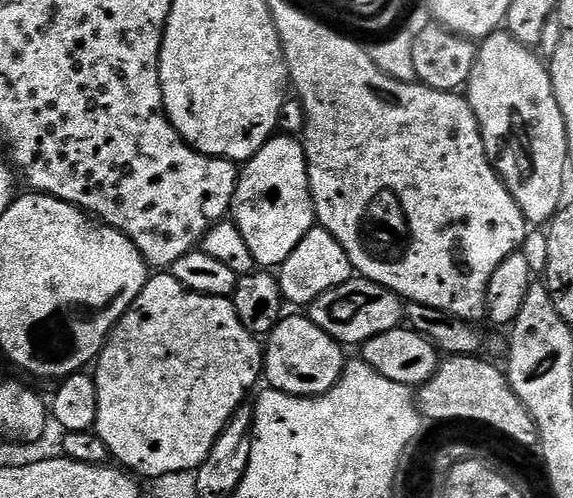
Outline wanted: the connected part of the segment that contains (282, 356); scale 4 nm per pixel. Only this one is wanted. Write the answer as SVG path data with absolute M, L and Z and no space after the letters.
M283 315L282 321L270 331L269 336L264 340L264 380L269 387L284 394L293 396L323 396L332 386L338 384L342 377L342 370L348 363L348 356L345 356L343 345L333 340L320 326L311 322L309 315L290 316Z

